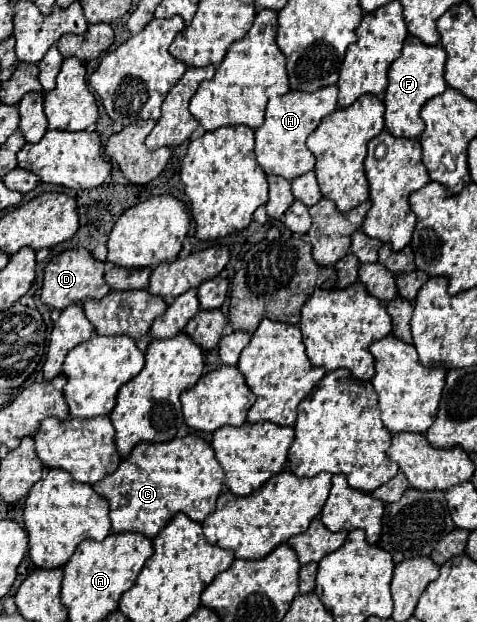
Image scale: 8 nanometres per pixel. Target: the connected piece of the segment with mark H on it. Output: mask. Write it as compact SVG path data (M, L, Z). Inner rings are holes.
M328 85L314 93L288 91L286 95L270 97L266 105L266 121L262 127L256 129L256 145L254 145L256 161L266 175L280 175L292 181L294 177L300 177L306 171L314 169L316 157L308 151L306 137L318 127L318 123L326 115L336 111L336 95L338 95L338 87Z

